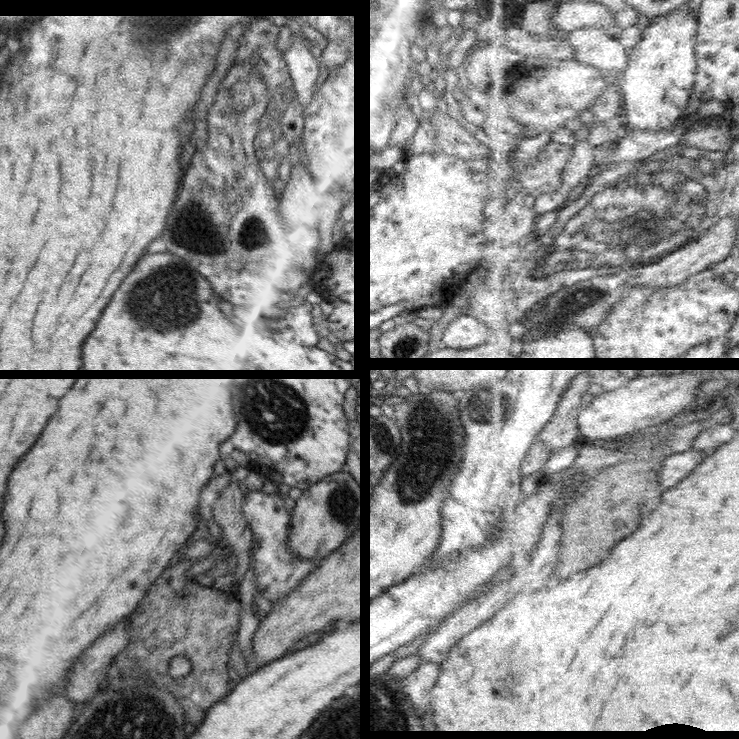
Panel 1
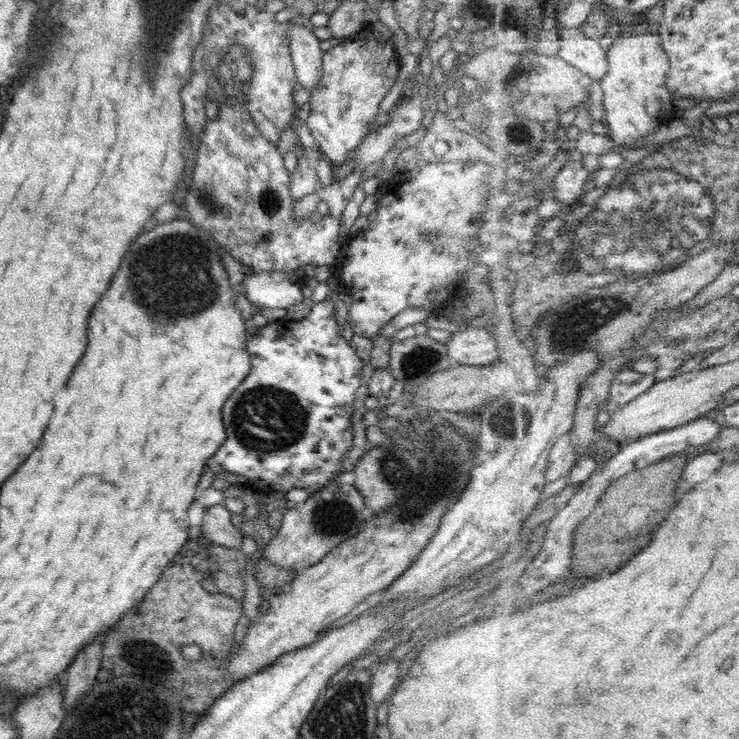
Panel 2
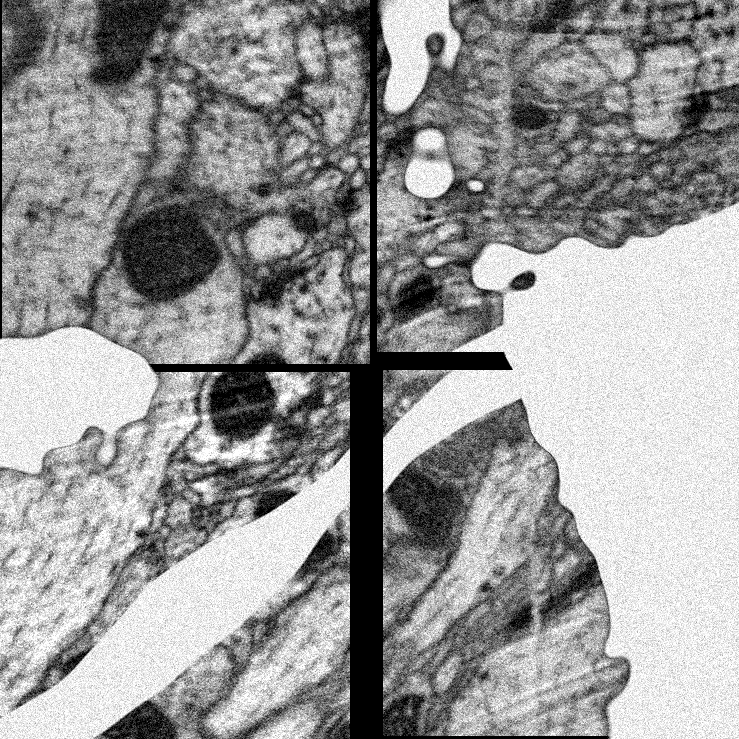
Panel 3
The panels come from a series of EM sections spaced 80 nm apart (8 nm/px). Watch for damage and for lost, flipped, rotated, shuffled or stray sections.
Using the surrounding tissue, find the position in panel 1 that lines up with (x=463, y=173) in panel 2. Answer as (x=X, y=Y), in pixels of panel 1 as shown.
(x=463, y=168)

